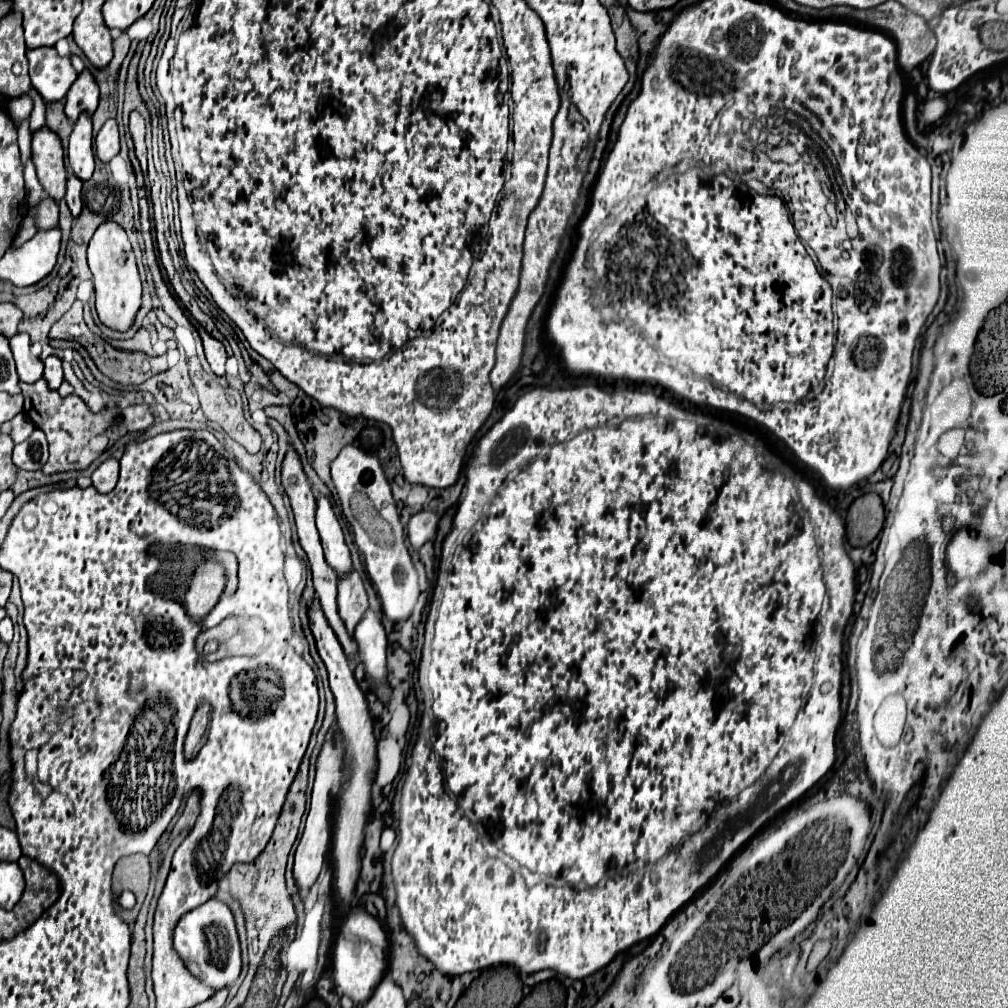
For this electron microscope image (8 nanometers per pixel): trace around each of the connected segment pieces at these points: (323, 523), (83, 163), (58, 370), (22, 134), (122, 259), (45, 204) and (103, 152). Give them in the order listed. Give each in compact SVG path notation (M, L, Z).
M314 490L314 496L316 496L316 528L322 538L326 562L342 576L348 570L352 570L350 550L344 542L344 534L334 516L330 500L326 496L322 496L318 490Z
M84 114L74 124L70 146L68 146L68 160L72 172L84 182L90 180L94 172L94 152L92 152L92 122Z
M48 356L44 360L44 376L42 376L48 384L48 388L52 390L58 390L60 384L62 384L62 362L56 358L56 356Z
M24 120L17 129L18 131L18 146L21 154L21 160L23 166L26 164L26 160L31 158L31 132L29 129L29 120Z
M104 222L88 244L88 266L94 276L96 312L100 322L118 332L130 330L142 306L142 280L126 232L116 222Z
M46 198L36 208L30 208L30 214L36 220L38 230L48 230L58 224L58 206L52 198Z
M112 118L102 126L102 130L96 136L96 156L102 162L110 162L118 152L120 152L118 126L116 126L116 120Z

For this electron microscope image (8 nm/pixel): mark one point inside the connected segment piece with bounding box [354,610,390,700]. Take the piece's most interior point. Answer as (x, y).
(371, 638)

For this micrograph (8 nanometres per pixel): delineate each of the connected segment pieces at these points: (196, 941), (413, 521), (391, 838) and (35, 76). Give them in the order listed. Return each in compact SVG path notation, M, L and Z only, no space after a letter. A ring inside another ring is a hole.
M212 898L210 902L198 906L196 910L182 916L182 920L176 926L174 932L174 948L180 954L180 958L186 962L186 968L202 980L206 986L220 990L224 986L230 986L236 982L242 970L242 958L240 958L240 942L236 932L236 922L232 916L232 910L228 904L218 902Z
M420 512L420 514L414 514L408 522L408 540L412 544L414 550L420 550L426 542L434 540L436 538L436 514L432 512Z
M384 828L380 838L380 850L387 852L396 842L396 830L392 828Z
M36 48L28 50L28 60L31 84L40 92L44 102L62 100L76 80L70 56L60 56L56 48Z

